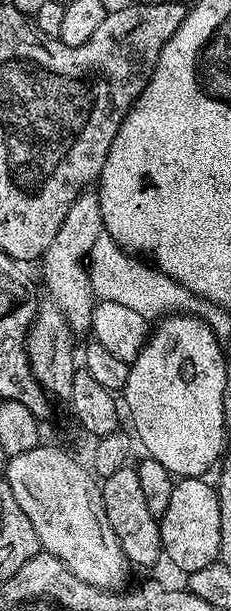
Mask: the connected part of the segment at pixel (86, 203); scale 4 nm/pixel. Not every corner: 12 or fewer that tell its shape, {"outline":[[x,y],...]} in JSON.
{"outline":[[99,195],[74,200],[41,258],[43,284],[75,334],[97,297],[85,261],[104,231]]}

